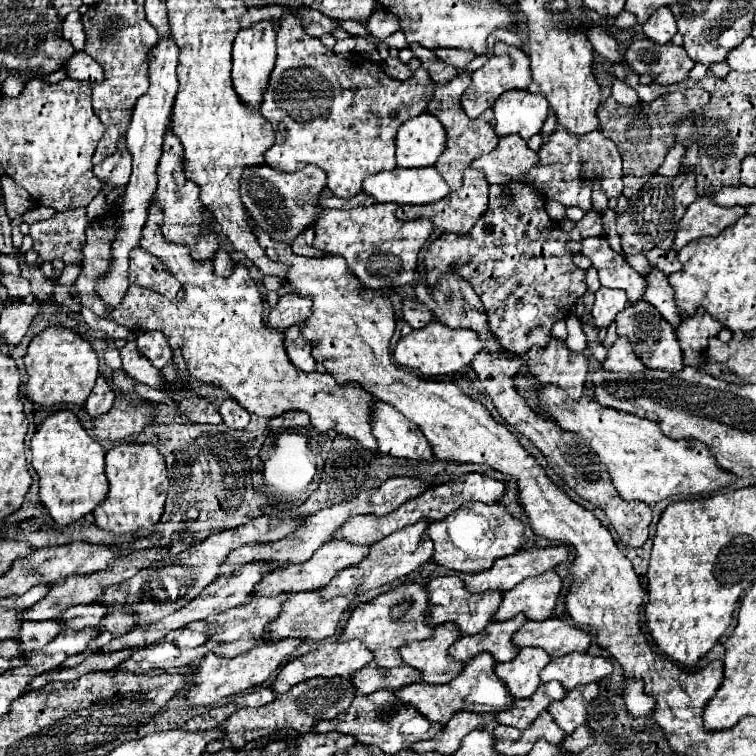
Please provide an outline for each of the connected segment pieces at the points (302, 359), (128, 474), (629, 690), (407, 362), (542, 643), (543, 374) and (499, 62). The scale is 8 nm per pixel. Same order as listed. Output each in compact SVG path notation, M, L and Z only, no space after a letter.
M301 326L295 328L287 328L283 332L285 336L285 348L287 348L287 356L289 360L305 372L315 370L315 358L311 356L311 346L309 342L305 342L305 338L301 336Z
M119 444L107 452L105 460L109 494L105 502L93 510L95 524L113 534L129 534L155 524L163 514L169 488L163 454L151 444Z
M625 678L623 696L625 696L625 704L627 704L629 714L633 714L633 716L651 716L655 700L651 700L643 692L643 682L641 680L627 680Z
M433 320L431 324L427 324L427 328L413 330L409 336L401 338L395 346L393 358L397 364L407 366L407 368L415 368L425 376L447 376L447 374L455 374L461 368L469 366L473 356L479 350L481 350L481 342L473 330L469 330L469 328L451 330L443 324L439 324L437 320Z
M547 618L543 622L527 622L515 632L513 640L519 644L519 648L539 646L551 658L557 658L569 652L587 652L591 634L581 628L573 628L559 618Z
M551 336L545 348L529 350L527 368L539 378L539 384L555 384L563 388L569 398L579 400L587 380L589 360L583 352L569 350L565 340Z
M495 42L495 52L489 58L489 62L483 68L473 72L473 82L461 96L461 106L469 118L477 118L487 108L491 108L503 92L507 92L511 88L517 88L517 90L527 88L529 82L531 82L531 72L529 72L529 58L525 56L525 52L517 46L507 46L503 42Z

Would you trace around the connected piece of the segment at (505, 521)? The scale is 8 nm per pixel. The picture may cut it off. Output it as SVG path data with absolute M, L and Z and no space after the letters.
M471 502L463 504L459 510L451 512L443 520L431 522L425 536L433 540L435 554L433 560L449 570L459 572L481 572L491 568L491 564L501 558L509 556L511 552L519 552L523 544L525 524L511 516L503 504L483 504Z

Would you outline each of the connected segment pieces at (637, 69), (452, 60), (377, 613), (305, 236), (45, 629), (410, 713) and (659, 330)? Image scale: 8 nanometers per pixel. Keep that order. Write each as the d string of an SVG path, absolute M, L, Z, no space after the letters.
M633 40L625 46L623 58L635 74L649 74L657 84L675 84L687 78L693 60L673 42L653 44L653 40Z
M437 48L437 58L455 66L457 70L465 70L465 66L475 58L473 52L467 52L467 50L447 50L447 48Z
M419 582L401 584L399 588L381 592L379 596L375 596L369 602L357 604L357 608L353 610L339 640L341 642L353 640L353 638L361 640L375 654L375 662L379 668L401 666L403 660L399 656L399 648L413 640L425 640L427 636L431 636L431 632L435 632L435 626L427 624L429 612L431 610L429 610L427 584L419 584Z
M311 224L311 228L303 228L303 232L293 240L291 248L299 256L321 256L323 254L313 248L313 224Z
M51 618L51 620L43 620L43 622L25 620L21 624L21 632L17 634L17 640L23 644L25 652L31 652L31 650L43 648L45 644L55 640L55 636L61 630L63 630L63 620L59 620L59 618Z
M379 690L371 696L357 696L351 708L339 714L335 720L319 720L319 724L315 724L315 732L331 732L331 730L351 734L361 744L377 746L387 754L399 754L401 750L407 750L411 744L419 740L435 738L443 730L443 724L431 724L415 708L403 704L393 690Z
M641 300L641 302L629 304L623 312L619 312L619 316L615 318L615 324L617 324L617 334L629 338L633 352L639 356L639 360L643 360L647 368L659 368L669 372L683 368L683 352L677 344L675 328L667 324L667 320L663 320L659 310L655 310L649 302Z

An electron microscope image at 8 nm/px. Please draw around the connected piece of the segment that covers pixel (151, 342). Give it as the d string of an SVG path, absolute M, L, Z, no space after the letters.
M153 330L153 332L141 332L137 336L137 346L141 350L143 356L147 356L151 360L151 364L155 368L163 368L171 362L173 358L173 350L169 348L169 342L167 338L159 332L159 330Z

